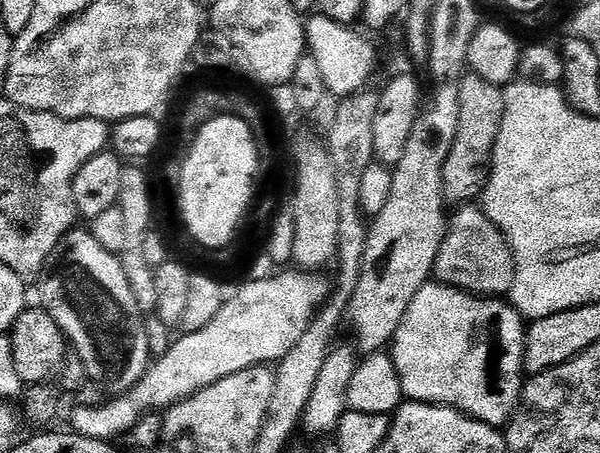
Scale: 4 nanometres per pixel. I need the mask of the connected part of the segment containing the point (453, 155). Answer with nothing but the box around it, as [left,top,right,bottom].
[441,72,505,204]

